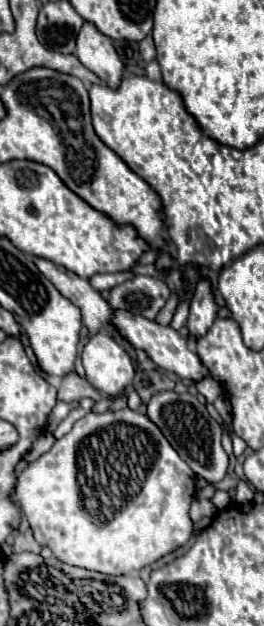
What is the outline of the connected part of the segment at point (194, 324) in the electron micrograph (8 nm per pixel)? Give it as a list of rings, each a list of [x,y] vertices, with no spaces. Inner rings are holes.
[[[201,280],[191,300],[191,312],[187,320],[189,338],[191,340],[203,338],[203,334],[207,334],[207,330],[213,326],[215,318],[217,318],[217,306],[213,302],[213,292],[209,290],[209,282]]]

